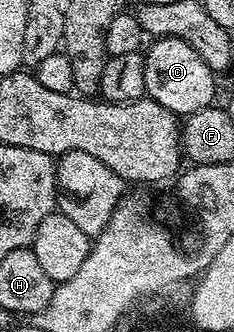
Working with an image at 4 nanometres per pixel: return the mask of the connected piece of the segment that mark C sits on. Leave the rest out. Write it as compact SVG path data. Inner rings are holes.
M160 37L151 40L149 45L143 59L145 96L149 100L160 103L160 107L175 115L189 115L215 104L216 75L208 63L204 63L204 59L200 59L200 55L188 47L188 43L175 37Z

